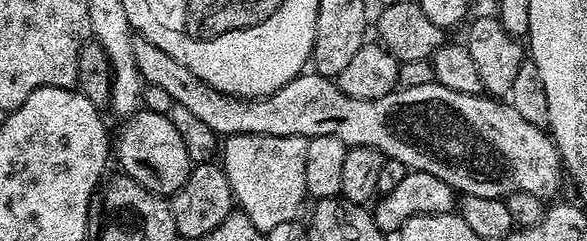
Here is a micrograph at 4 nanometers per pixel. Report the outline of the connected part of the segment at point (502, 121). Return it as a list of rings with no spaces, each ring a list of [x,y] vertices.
[[[136,38],[132,40],[132,49],[134,62],[138,62],[145,85],[153,84],[166,90],[173,104],[186,106],[186,110],[206,122],[206,126],[210,126],[210,130],[214,130],[220,138],[240,136],[244,132],[255,136],[333,136],[349,146],[377,149],[387,159],[402,162],[409,171],[434,174],[441,178],[461,176],[466,183],[476,187],[473,189],[487,190],[486,194],[496,199],[520,192],[548,200],[560,186],[562,161],[549,135],[539,125],[522,118],[511,103],[498,102],[496,100],[499,99],[484,94],[450,90],[433,80],[424,86],[398,88],[382,98],[350,98],[350,94],[342,94],[335,79],[308,70],[286,82],[286,86],[277,92],[271,92],[263,98],[248,99],[214,90],[214,86],[202,82],[198,74],[190,74],[182,62],[174,62],[170,54],[158,50],[154,42]]]

